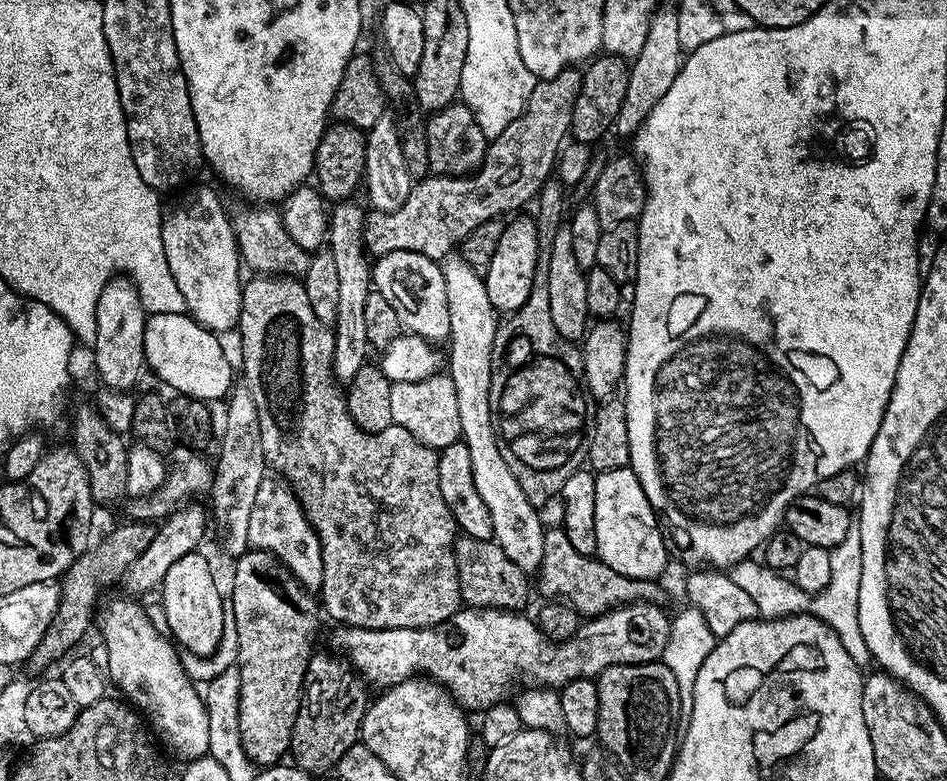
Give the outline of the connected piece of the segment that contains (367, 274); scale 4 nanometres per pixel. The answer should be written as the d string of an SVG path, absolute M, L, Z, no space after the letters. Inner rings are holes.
M340 202L333 208L336 209L330 212L326 241L334 258L334 266L338 266L338 306L334 325L336 341L332 370L337 381L347 382L354 378L354 374L358 374L358 370L369 359L370 345L366 338L366 321L362 310L366 310L372 270L364 247L365 209L360 209L356 202Z

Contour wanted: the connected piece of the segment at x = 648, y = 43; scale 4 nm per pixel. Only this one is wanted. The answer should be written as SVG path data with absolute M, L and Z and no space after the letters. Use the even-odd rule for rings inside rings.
M659 7L651 18L650 28L647 31L646 41L642 44L642 50L631 61L628 71L626 102L622 102L622 107L616 115L615 132L617 131L622 136L628 136L628 138L635 135L642 122L649 116L650 110L670 90L671 83L677 77L682 63L682 53L676 9Z

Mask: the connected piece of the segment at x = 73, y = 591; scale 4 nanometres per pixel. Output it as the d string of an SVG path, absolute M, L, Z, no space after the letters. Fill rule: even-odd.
M127 522L121 528L116 528L113 532L108 532L100 541L89 543L88 549L84 551L75 562L70 565L68 571L62 577L60 584L60 605L54 614L54 618L50 622L50 626L46 630L46 634L42 636L42 642L38 642L38 646L31 652L26 661L26 667L32 672L44 672L59 656L66 652L71 653L76 643L83 638L88 632L88 627L92 624L92 611L96 608L96 599L100 596L100 584L116 584L125 579L132 563L146 550L146 546L150 546L150 542L154 542L154 534L158 531L157 525L152 522Z

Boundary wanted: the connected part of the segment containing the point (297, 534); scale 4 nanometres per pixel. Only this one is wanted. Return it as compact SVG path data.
M265 478L258 487L254 504L250 509L249 545L261 552L269 552L276 557L298 583L309 590L319 590L322 586L322 550L320 539L312 529L304 507L296 499L295 492L283 479Z

